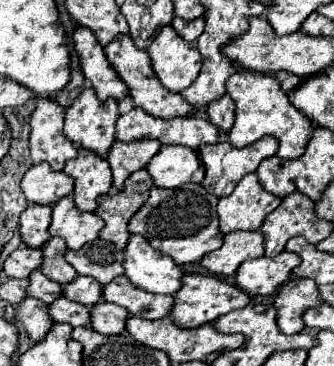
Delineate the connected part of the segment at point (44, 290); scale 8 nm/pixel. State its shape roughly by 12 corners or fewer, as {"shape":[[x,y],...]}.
{"shape":[[41,271],[29,277],[29,295],[51,305],[61,285]]}

